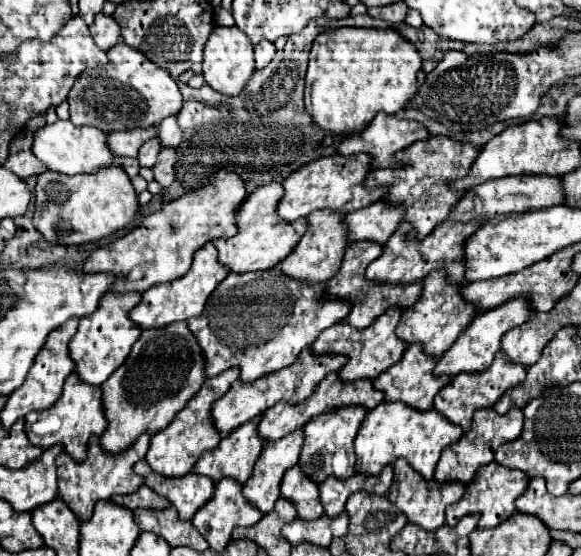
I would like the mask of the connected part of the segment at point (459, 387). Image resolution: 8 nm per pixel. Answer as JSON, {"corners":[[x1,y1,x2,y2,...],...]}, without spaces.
{"corners":[[497,352,493,364,485,370,485,372,473,372,465,376,455,376,437,396,435,396,435,410,445,416,449,422,457,424,463,428,463,432,469,430,471,426,471,418,473,412,479,408,491,408,507,390,519,386,525,380,525,368,521,368,521,364,509,364,509,360,505,360,505,356,501,356,501,352]]}

